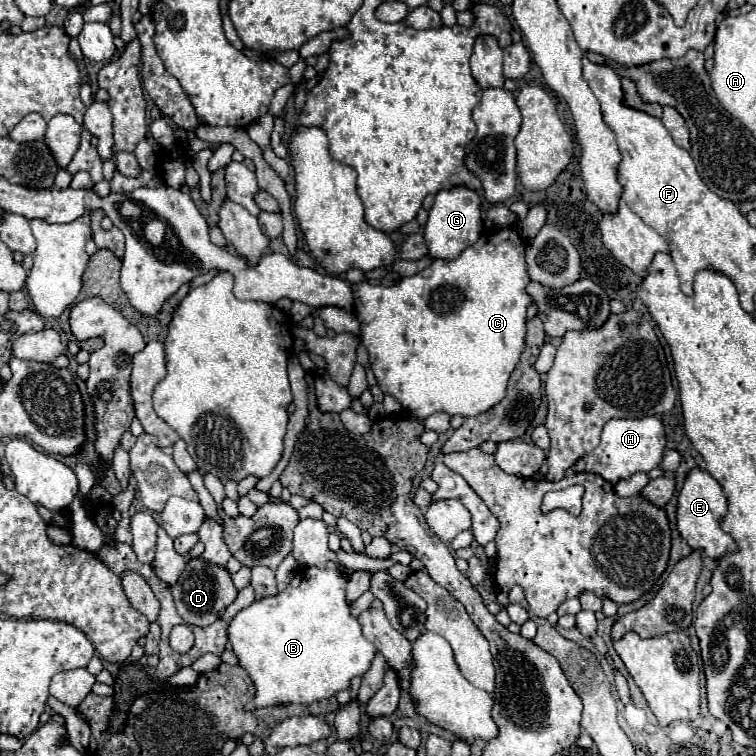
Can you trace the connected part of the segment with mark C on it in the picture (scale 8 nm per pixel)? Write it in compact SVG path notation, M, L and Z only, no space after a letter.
M508 227L484 233L458 259L436 259L430 267L412 277L402 277L392 287L370 285L368 281L352 285L354 313L362 327L362 343L368 349L378 387L398 399L404 413L418 419L440 411L450 417L474 417L504 399L508 379L524 349L526 309L532 303L524 291L530 281L524 249L524 239L514 227Z

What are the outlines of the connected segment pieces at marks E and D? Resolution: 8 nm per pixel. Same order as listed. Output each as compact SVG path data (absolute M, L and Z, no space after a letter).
M694 467L688 471L684 485L678 493L678 509L676 509L676 527L678 533L686 539L692 549L702 551L702 555L710 559L722 557L726 551L736 551L734 539L720 529L718 519L726 513L726 497L720 483L704 469Z
M200 557L190 559L188 565L184 567L184 571L180 573L176 585L172 585L172 597L176 603L178 615L186 623L198 625L198 627L208 627L210 623L220 619L224 609L236 599L236 595L238 595L238 589L234 587L232 575L228 573L228 569L214 565L214 563L208 563Z

